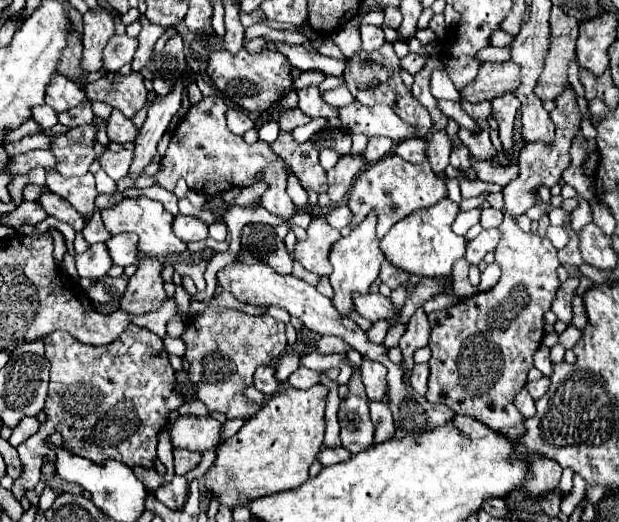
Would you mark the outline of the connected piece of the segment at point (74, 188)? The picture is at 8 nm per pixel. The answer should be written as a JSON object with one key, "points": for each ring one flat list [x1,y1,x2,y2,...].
{"points":[[48,168,46,184,52,192,74,204,76,210,90,221,94,214,94,200,98,196,98,190,94,184,94,174,88,172,84,176,66,178,66,176,58,174,58,170]]}

